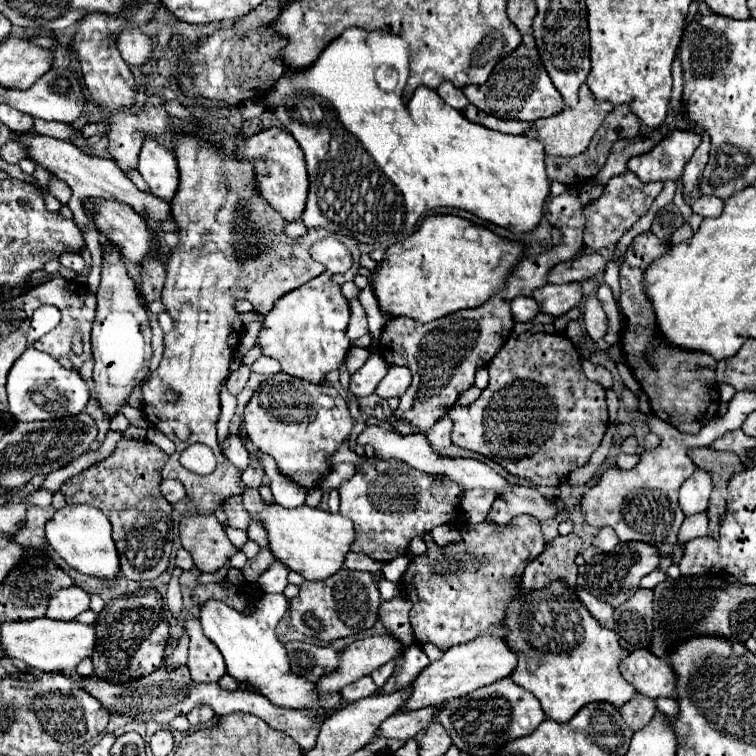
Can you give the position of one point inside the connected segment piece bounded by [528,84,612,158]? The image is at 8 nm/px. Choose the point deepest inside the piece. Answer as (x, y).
(567, 134)

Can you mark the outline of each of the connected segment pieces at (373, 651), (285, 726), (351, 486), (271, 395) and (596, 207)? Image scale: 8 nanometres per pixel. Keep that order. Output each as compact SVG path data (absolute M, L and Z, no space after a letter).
M388 634L356 640L340 652L338 668L320 678L316 692L320 696L340 692L344 686L356 682L362 676L368 676L372 670L386 664L400 652L400 644L396 644L396 640L392 640Z
M162 664L156 672L152 672L148 676L142 676L138 680L132 680L128 684L114 684L110 680L98 678L98 676L76 676L74 680L88 694L92 694L96 700L100 700L100 704L108 712L112 712L112 714L124 714L124 716L130 716L132 720L158 722L160 726L168 726L172 718L176 718L180 714L188 714L190 710L202 706L202 704L208 704L208 706L212 706L212 710L216 714L222 714L222 716L228 714L228 712L236 712L236 710L256 714L266 724L270 724L272 728L292 736L302 746L302 750L312 748L312 744L316 742L316 736L318 736L318 728L320 728L320 722L316 722L316 716L312 720L312 712L308 712L308 710L278 708L268 698L264 698L262 694L252 694L252 692L246 692L246 690L228 692L228 690L222 690L218 684L196 684L190 678L188 666L176 666L176 668L168 670L166 664Z
M376 462L358 468L356 476L340 486L340 514L354 522L356 532L352 552L362 552L378 562L390 562L406 554L408 542L414 536L422 536L450 518L460 520L460 490L464 488L444 480L444 476L428 476L400 462Z
M278 372L274 376L270 376L268 380L264 380L258 390L254 392L252 400L246 404L246 432L248 438L252 440L252 444L262 452L268 454L276 460L278 472L286 478L290 478L292 482L296 482L298 486L306 488L306 490L314 490L320 488L322 478L330 472L332 464L328 462L342 444L348 442L350 432L354 428L354 418L348 410L346 400L328 384L310 384L302 378L294 378L288 376L284 372Z
M624 172L620 176L614 176L612 180L608 180L604 192L600 198L596 198L594 202L590 202L588 206L584 206L584 216L586 216L586 228L584 228L584 244L592 250L600 250L606 246L616 246L618 240L622 238L622 234L638 220L642 218L654 198L660 194L662 190L662 182L648 182L644 184L634 172Z

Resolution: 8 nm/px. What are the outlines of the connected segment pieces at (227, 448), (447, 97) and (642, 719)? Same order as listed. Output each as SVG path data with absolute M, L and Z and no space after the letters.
M228 436L226 444L224 444L224 456L240 470L246 470L250 460L248 460L248 450L244 448L244 444L240 442L238 436Z
M442 82L438 88L436 88L436 92L440 94L440 98L444 100L444 102L448 102L452 108L456 108L456 110L462 110L462 108L466 108L470 102L468 102L468 98L464 96L464 92L462 92L462 88L458 88L458 86L454 86L452 82Z
M636 694L632 700L628 700L622 708L620 708L626 724L630 728L636 730L642 730L644 726L650 724L650 720L654 718L656 714L656 702L644 694Z

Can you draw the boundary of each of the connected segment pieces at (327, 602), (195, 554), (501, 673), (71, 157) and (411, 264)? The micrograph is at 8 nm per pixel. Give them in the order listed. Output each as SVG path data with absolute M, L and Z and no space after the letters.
M340 568L326 580L306 580L300 586L298 596L290 600L290 618L296 632L330 644L338 638L370 630L378 618L380 604L380 592L370 572Z
M212 514L182 516L180 540L202 572L220 570L238 552L238 548L228 540L222 524Z
M478 636L472 642L452 646L444 652L444 660L430 662L424 672L418 674L418 678L410 684L410 698L404 702L400 712L412 712L426 706L440 706L446 700L466 696L468 692L492 684L500 678L510 676L510 672L516 666L516 654L504 644L504 638L494 636Z
M30 134L26 138L26 144L28 144L28 156L46 166L48 170L52 170L60 180L64 180L70 188L72 188L72 195L68 201L68 207L74 212L74 222L82 224L85 230L82 232L86 247L91 253L92 266L90 273L87 277L85 284L88 291L96 294L100 283L102 257L100 250L100 236L94 230L90 220L83 209L83 200L88 196L98 196L98 198L108 198L108 200L116 200L116 202L122 202L122 204L128 204L132 206L140 216L144 216L146 220L156 220L156 222L166 222L168 218L172 218L172 208L170 208L170 202L162 200L162 198L156 198L152 196L150 192L142 192L138 190L126 176L124 172L120 170L120 166L116 166L114 160L106 160L106 158L96 158L96 156L88 156L88 154L82 154L72 142L62 142L62 140L56 140L56 138L50 138L50 136L40 136L40 134Z
M434 214L422 220L420 228L404 240L404 244L396 244L386 250L384 260L378 264L372 274L374 294L380 302L382 312L390 312L394 316L410 316L418 322L432 322L446 314L464 308L476 308L490 300L498 290L502 290L518 264L526 256L526 246L520 242L512 242L494 234L484 226L476 226L466 218L454 214Z

